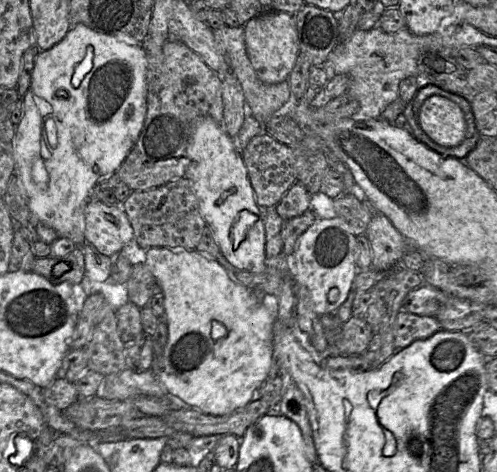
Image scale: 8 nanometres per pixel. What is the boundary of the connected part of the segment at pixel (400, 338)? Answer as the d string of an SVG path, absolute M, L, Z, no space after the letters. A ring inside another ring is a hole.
M399 311L394 324L394 344L397 350L410 346L414 341L425 340L441 330L435 317L418 316Z

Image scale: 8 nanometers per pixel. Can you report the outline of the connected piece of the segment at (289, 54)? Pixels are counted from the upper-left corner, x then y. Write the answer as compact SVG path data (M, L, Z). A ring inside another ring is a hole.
M271 11L250 19L244 25L244 40L252 67L258 79L265 84L287 81L299 54L295 15Z

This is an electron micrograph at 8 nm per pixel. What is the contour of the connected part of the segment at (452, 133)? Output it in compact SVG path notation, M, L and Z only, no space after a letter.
M434 95L424 101L419 110L419 124L431 140L444 147L458 146L465 138L462 110L443 96Z

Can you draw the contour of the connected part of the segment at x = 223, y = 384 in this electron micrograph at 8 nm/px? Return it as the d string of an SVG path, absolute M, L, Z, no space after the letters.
M148 248L144 263L160 283L164 295L163 319L168 325L168 338L158 379L168 394L180 398L194 410L214 416L225 416L246 407L268 379L273 364L278 297L265 295L260 302L250 289L231 280L215 258L196 250Z

